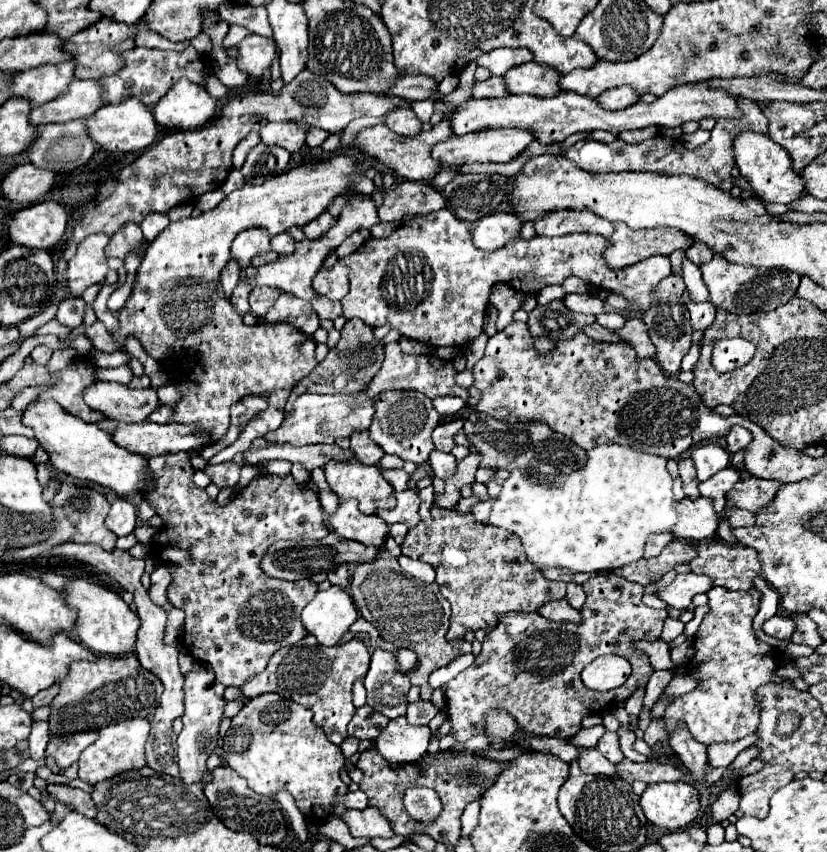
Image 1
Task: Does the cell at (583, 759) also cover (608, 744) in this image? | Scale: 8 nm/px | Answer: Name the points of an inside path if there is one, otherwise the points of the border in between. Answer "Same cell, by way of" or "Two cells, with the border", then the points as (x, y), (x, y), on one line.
Two cells, with the border (596, 747), (606, 758), (608, 758), (608, 760), (610, 760), (610, 762), (613, 762), (615, 765)

